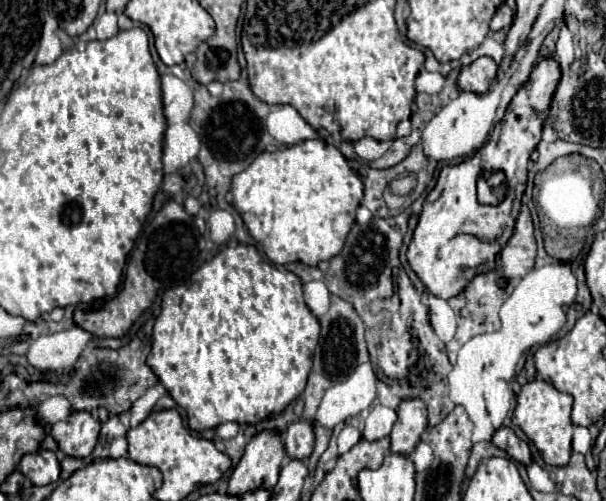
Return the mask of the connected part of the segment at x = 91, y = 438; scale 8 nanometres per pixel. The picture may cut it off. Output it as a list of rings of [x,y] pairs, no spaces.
[[[73,412],[67,420],[51,426],[51,436],[67,456],[85,458],[97,444],[101,424],[89,412]]]

